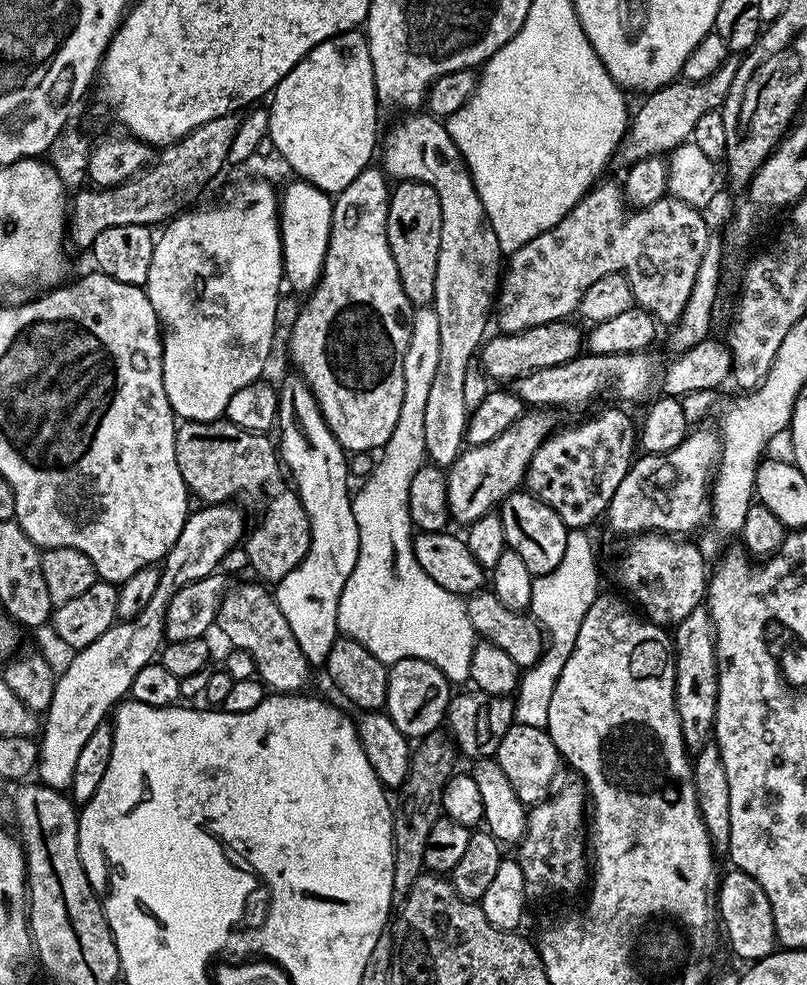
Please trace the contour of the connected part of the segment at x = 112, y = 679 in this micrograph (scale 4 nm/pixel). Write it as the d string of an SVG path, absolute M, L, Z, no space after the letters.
M235 503L210 504L200 506L200 509L193 511L189 515L188 521L182 526L182 534L178 534L178 542L165 554L160 568L160 581L154 590L154 598L146 602L146 606L132 620L120 620L112 625L98 642L90 642L90 646L79 649L76 656L56 677L54 686L54 698L50 698L44 720L44 733L38 736L38 747L40 753L36 759L35 775L39 783L45 784L47 788L58 788L68 790L72 787L74 778L74 765L78 762L78 754L82 750L83 744L98 730L100 724L109 719L110 713L116 705L121 703L127 697L131 690L131 684L138 672L146 665L153 663L157 659L158 653L165 643L164 639L164 615L168 609L170 598L182 586L194 582L198 578L206 578L213 575L219 569L222 558L230 553L232 548L237 547L245 539L246 527L244 528L244 512L240 508L235 508Z

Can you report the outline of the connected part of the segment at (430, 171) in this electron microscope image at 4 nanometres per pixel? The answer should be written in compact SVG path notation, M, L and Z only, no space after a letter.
M420 114L405 115L408 116L405 120L400 120L393 126L388 141L385 144L383 141L382 166L387 175L397 181L417 180L429 184L438 194L438 202L442 206L442 242L438 250L434 301L440 334L440 365L438 374L434 376L434 386L430 388L430 399L426 402L426 450L427 459L431 463L447 470L466 448L470 415L465 403L466 368L474 363L486 339L484 331L488 328L488 320L490 324L494 316L496 298L502 283L502 253L498 246L498 234L494 234L494 226L490 226L490 218L482 206L482 198L478 194L476 183L472 181L472 172L458 150L454 138L450 138L447 127L437 117L431 114L416 115Z

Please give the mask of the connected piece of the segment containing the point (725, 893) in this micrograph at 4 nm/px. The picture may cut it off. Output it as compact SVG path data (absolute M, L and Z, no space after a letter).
M731 870L719 877L716 889L715 907L718 909L718 920L724 923L724 936L728 939L728 944L732 947L732 952L744 962L755 962L766 958L769 954L777 951L778 941L774 930L774 916L770 910L770 902L750 878L750 874L739 870Z

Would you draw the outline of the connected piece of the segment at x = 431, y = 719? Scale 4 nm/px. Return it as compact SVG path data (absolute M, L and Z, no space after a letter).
M402 658L389 667L384 708L404 736L419 738L437 731L445 723L453 695L453 685L438 666L422 658Z

